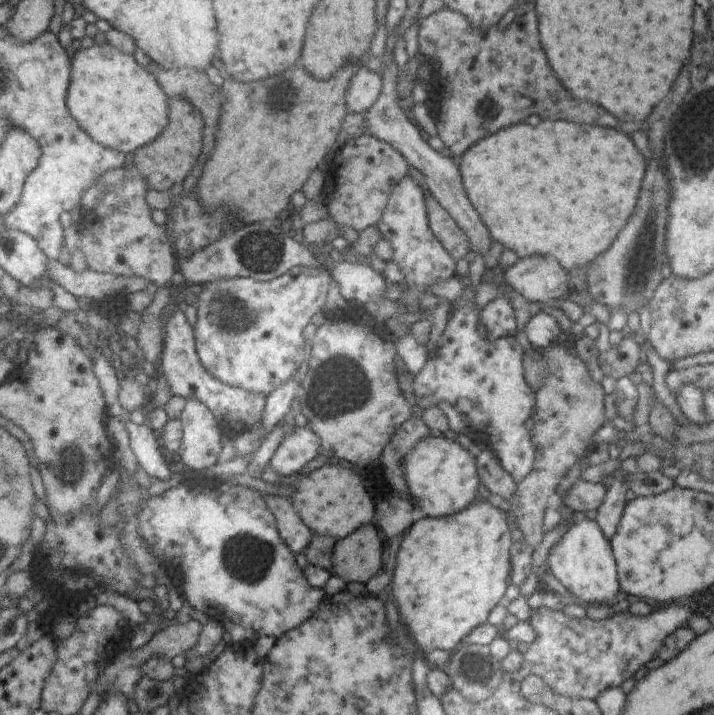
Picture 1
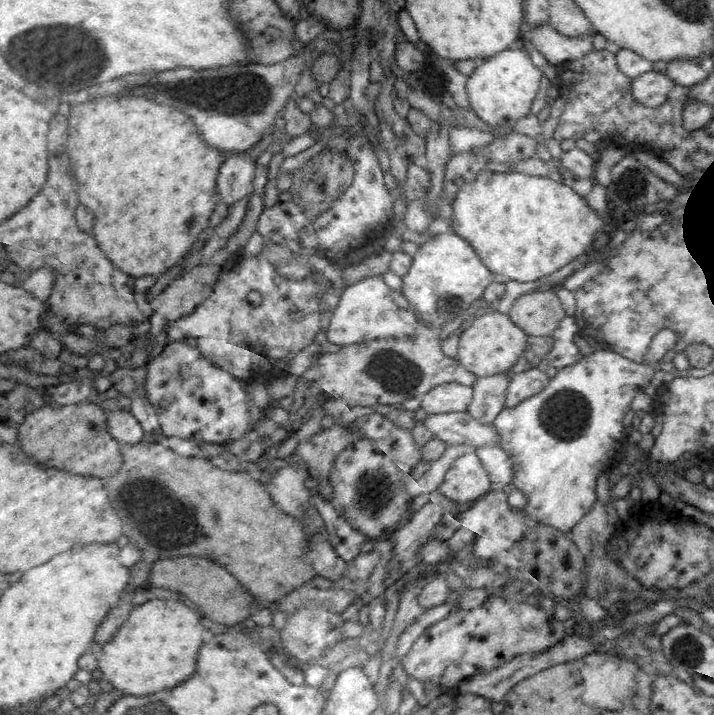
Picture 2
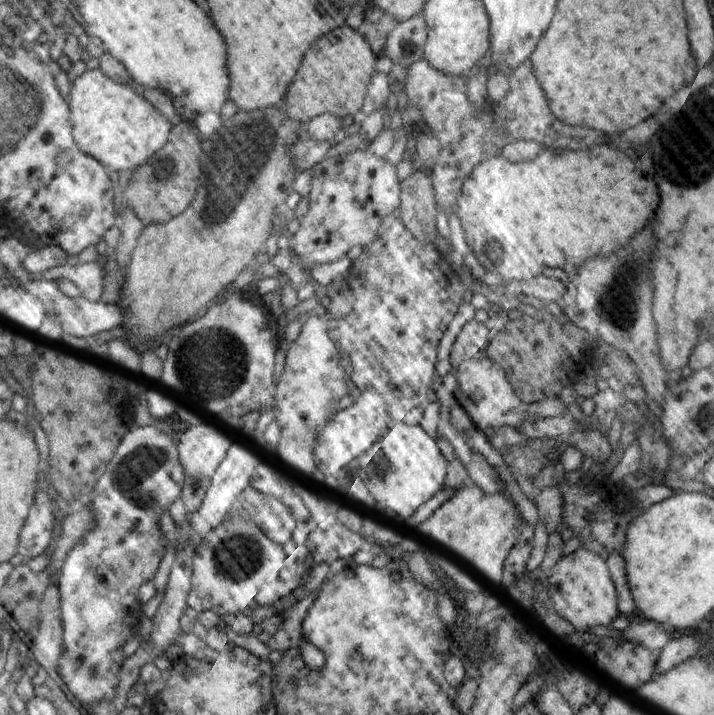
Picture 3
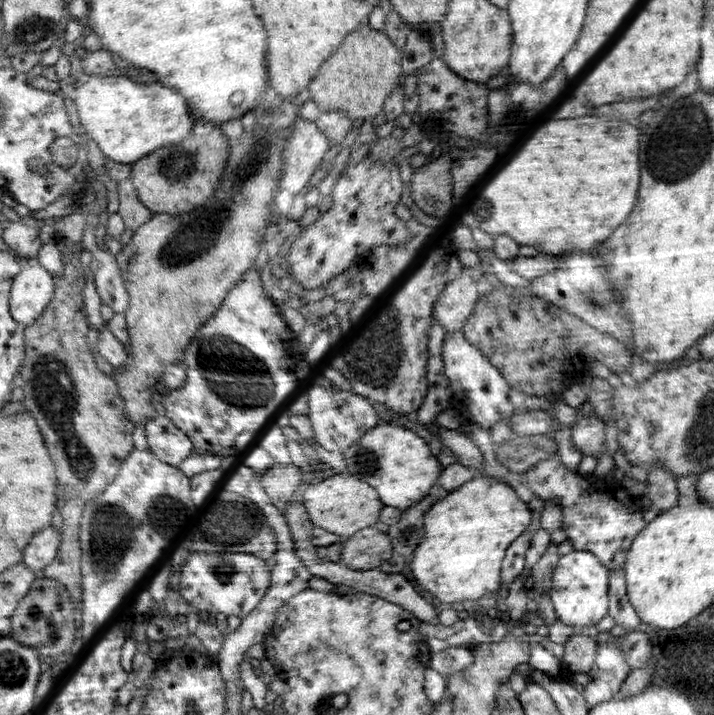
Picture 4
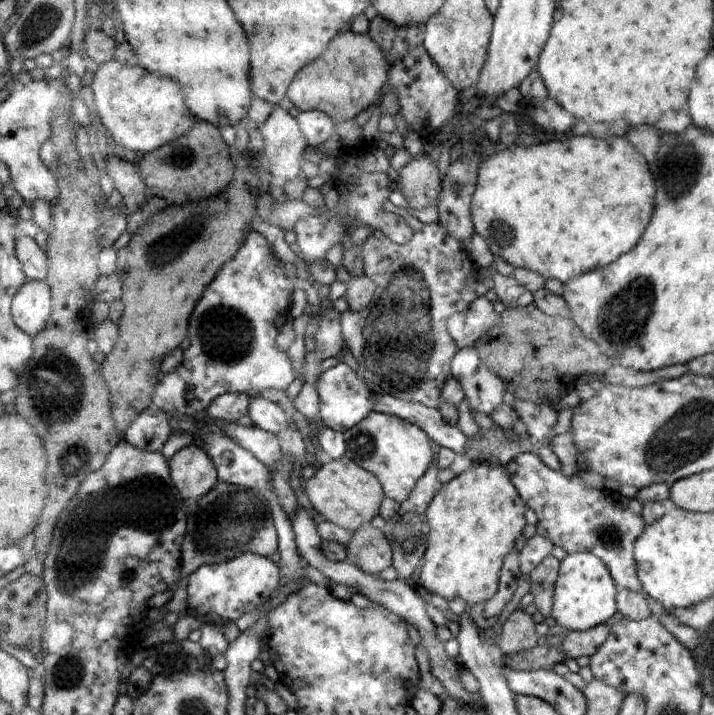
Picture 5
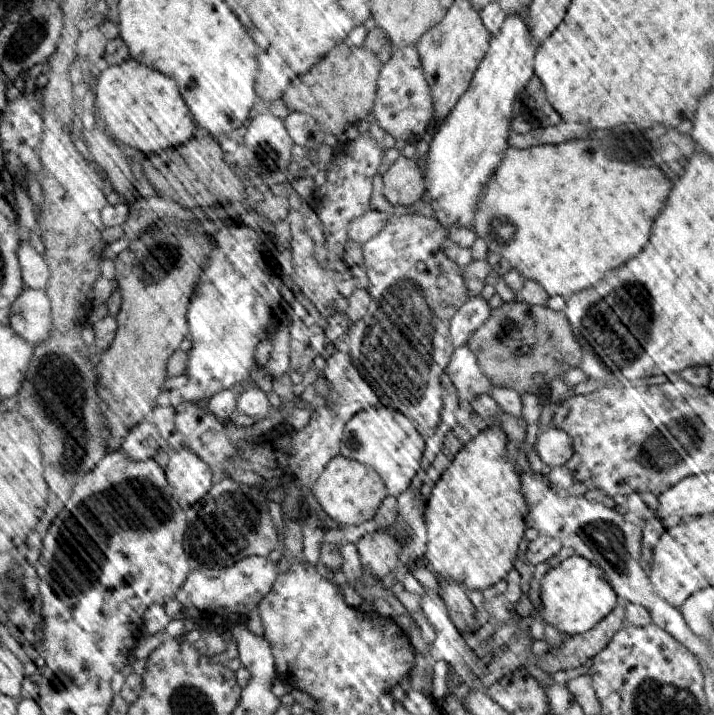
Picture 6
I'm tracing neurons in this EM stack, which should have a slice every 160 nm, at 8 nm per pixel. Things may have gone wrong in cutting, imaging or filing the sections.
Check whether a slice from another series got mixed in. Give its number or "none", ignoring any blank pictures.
none

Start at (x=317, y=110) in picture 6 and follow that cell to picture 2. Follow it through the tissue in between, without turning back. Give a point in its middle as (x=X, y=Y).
(x=77, y=437)

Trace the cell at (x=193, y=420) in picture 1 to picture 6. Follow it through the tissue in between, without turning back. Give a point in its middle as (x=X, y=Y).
(x=190, y=479)

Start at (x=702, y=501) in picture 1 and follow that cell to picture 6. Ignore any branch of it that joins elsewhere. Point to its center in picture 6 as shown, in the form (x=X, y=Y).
(x=698, y=554)

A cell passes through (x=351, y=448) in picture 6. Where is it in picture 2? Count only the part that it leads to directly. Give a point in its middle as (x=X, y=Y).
(x=448, y=276)

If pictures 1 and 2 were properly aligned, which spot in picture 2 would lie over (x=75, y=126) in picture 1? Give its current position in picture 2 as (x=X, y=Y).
(x=189, y=690)

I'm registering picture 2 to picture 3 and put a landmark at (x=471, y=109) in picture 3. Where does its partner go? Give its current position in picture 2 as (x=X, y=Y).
(x=84, y=289)

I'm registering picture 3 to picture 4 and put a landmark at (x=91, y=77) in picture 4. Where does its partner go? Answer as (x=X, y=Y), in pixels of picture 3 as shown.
(x=94, y=78)

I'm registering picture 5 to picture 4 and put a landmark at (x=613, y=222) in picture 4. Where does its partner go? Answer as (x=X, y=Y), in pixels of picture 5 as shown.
(x=630, y=240)

